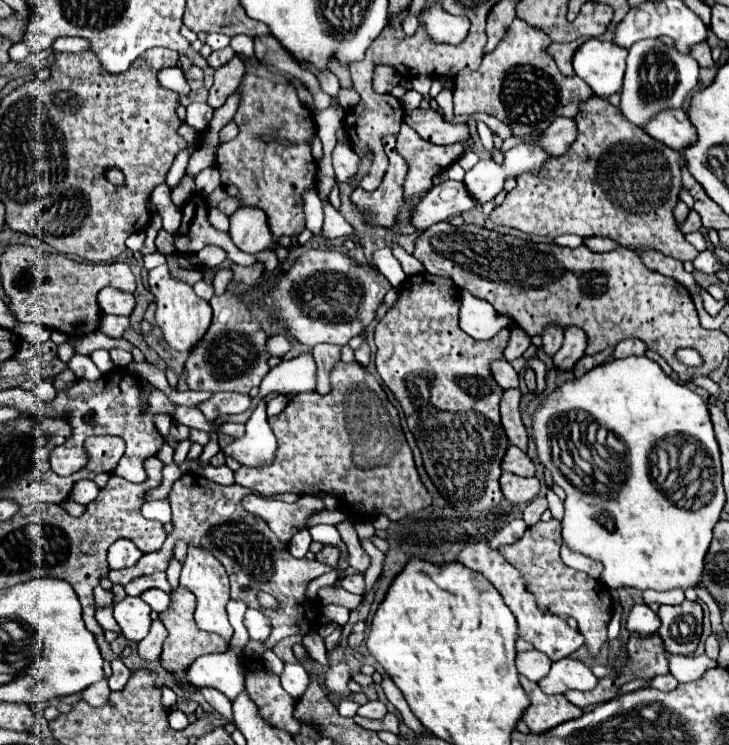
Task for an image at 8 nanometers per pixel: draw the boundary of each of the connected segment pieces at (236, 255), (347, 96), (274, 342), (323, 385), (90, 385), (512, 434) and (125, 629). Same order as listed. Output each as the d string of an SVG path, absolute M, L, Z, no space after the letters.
M195 194L183 208L183 220L179 230L175 232L175 248L177 252L199 252L205 246L219 246L227 252L231 262L241 266L251 266L257 262L255 256L241 252L233 244L228 232L215 230L207 220L207 204L203 196Z
M341 88L338 98L341 106L345 109L354 107L360 101L360 95L353 88Z
M273 335L266 346L270 356L278 357L283 357L291 349L291 343L284 335Z
M319 344L313 348L313 358L317 362L317 392L329 394L331 392L329 374L341 360L341 348L331 344Z
M123 366L111 370L109 374L103 374L97 382L87 382L87 380L77 380L69 390L59 392L53 404L49 404L49 412L53 416L67 416L71 422L73 434L69 438L69 446L55 448L49 454L49 464L51 470L57 472L59 476L71 476L73 472L84 468L88 461L88 456L84 450L84 442L91 436L111 435L121 436L127 442L127 452L125 452L125 464L117 466L111 474L117 474L129 482L145 482L147 472L143 468L143 462L151 456L155 456L161 446L163 446L163 436L159 434L155 426L155 416L153 414L141 414L141 398L143 396L143 386L141 382L127 372Z
M511 388L503 392L501 398L501 422L507 432L507 438L511 444L519 446L521 450L527 450L527 430L521 422L519 414L519 400L521 400L521 390Z
M127 596L115 606L115 620L129 642L141 642L149 634L151 608L141 598Z

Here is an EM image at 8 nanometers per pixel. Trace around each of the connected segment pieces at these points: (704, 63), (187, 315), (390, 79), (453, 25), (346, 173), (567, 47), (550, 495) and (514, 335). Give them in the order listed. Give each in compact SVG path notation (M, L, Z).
M699 42L699 46L691 46L689 54L699 62L701 68L709 68L713 66L713 58L711 58L711 48L707 42Z
M163 264L159 268L149 270L149 286L151 292L155 294L157 300L157 314L155 314L155 324L161 328L163 338L167 340L167 344L179 352L189 352L207 332L209 324L211 324L211 306L209 302L201 300L195 292L193 286L189 286L187 282L177 280L171 274L169 264Z
M377 66L375 68L375 76L373 76L373 88L375 88L375 92L387 94L399 82L401 82L401 76L397 74L395 68L391 68L391 66Z
M437 4L423 12L423 20L427 34L439 44L459 44L469 30L469 20L465 16L451 16Z
M337 142L333 150L333 168L339 182L347 182L359 170L359 156L347 142Z
M575 40L575 42L567 42L567 44L555 42L555 44L549 46L551 56L555 58L559 70L561 70L565 76L573 76L573 74L575 74L575 72L573 72L573 66L571 66L571 58L573 58L575 50L577 50L581 44L583 44L583 40Z
M551 488L547 490L546 499L549 500L549 512L551 512L551 516L561 522L561 518L563 518L563 502L557 498L557 494Z
M511 328L511 338L509 338L509 344L507 344L507 348L505 348L503 354L505 354L505 358L511 362L511 360L523 356L523 352L525 352L529 346L531 346L531 338L529 338L523 330Z

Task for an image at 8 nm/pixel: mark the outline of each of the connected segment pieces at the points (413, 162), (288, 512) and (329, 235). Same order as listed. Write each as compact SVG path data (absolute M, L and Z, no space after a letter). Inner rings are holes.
M403 122L401 132L397 134L397 152L409 164L409 174L405 180L405 196L421 196L427 190L431 190L433 176L441 174L449 164L457 162L457 158L467 148L473 150L473 142L469 142L467 146L461 142L449 146L429 144Z
M251 494L243 500L243 506L251 514L263 518L271 526L271 530L279 536L279 540L285 544L299 530L309 528L307 518L311 518L311 514L325 510L323 500L313 498L313 496L299 496L299 500L295 504L285 504L285 502L279 502L273 498Z
M323 204L325 208L325 222L323 222L323 232L321 236L325 240L333 240L333 238L343 238L343 236L349 236L351 232L355 232L351 228L351 224L331 206L331 204Z

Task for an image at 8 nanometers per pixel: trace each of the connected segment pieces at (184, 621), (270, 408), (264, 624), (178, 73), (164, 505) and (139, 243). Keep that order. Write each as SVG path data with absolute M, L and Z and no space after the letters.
M179 584L171 592L169 608L163 614L159 614L159 620L167 628L167 638L163 642L163 652L161 652L161 666L175 676L175 682L183 690L189 690L189 692L191 692L191 684L185 678L185 670L191 666L191 662L203 654L215 654L215 652L227 652L229 650L229 644L219 634L211 634L211 632L199 630L199 626L195 626L193 612L195 612L195 594L191 594L191 590L187 590L185 586Z
M275 396L275 398L271 398L271 400L267 402L267 414L269 414L269 416L277 416L277 414L281 414L281 412L285 410L287 402L289 402L287 396Z
M249 608L245 612L243 624L245 624L251 640L255 640L255 642L265 642L269 638L269 634L271 634L271 620L263 610Z
M173 66L173 68L163 68L159 70L159 76L157 76L159 84L171 92L177 92L177 94L189 94L189 84L185 80L185 74L179 66Z
M151 500L151 502L145 502L143 508L141 508L143 516L145 518L151 518L151 520L159 520L159 522L171 522L171 506L165 500Z
M136 232L125 241L125 245L128 249L130 249L133 252L140 252L144 246L145 239L145 232Z

